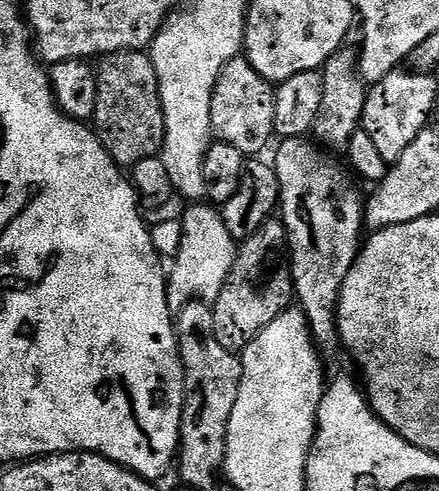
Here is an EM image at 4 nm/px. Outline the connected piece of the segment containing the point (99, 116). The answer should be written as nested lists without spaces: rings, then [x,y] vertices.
[[[145,51],[110,53],[102,56],[99,64],[95,69],[97,102],[91,121],[95,126],[96,136],[101,138],[101,146],[109,153],[109,160],[119,167],[132,167],[143,159],[158,156],[165,145],[165,116],[159,95],[159,79],[155,75],[152,56]]]

